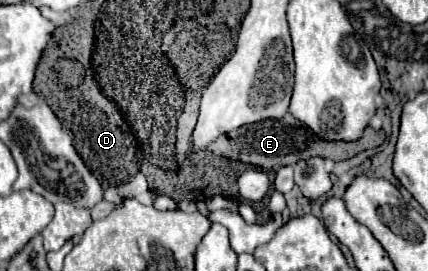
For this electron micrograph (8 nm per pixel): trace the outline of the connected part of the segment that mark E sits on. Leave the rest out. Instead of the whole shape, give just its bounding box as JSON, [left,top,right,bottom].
[208,113,384,169]

